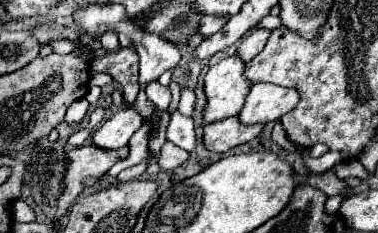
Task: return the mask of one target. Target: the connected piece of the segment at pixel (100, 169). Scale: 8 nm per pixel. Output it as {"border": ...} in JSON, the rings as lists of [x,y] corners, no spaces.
{"border":[[[85,145],[79,149],[67,151],[69,169],[65,175],[65,191],[59,197],[59,217],[67,213],[69,205],[85,189],[83,181],[91,177],[101,179],[111,169],[111,165],[115,165],[123,157],[125,157],[125,147],[123,149],[101,149],[97,145]]]}

